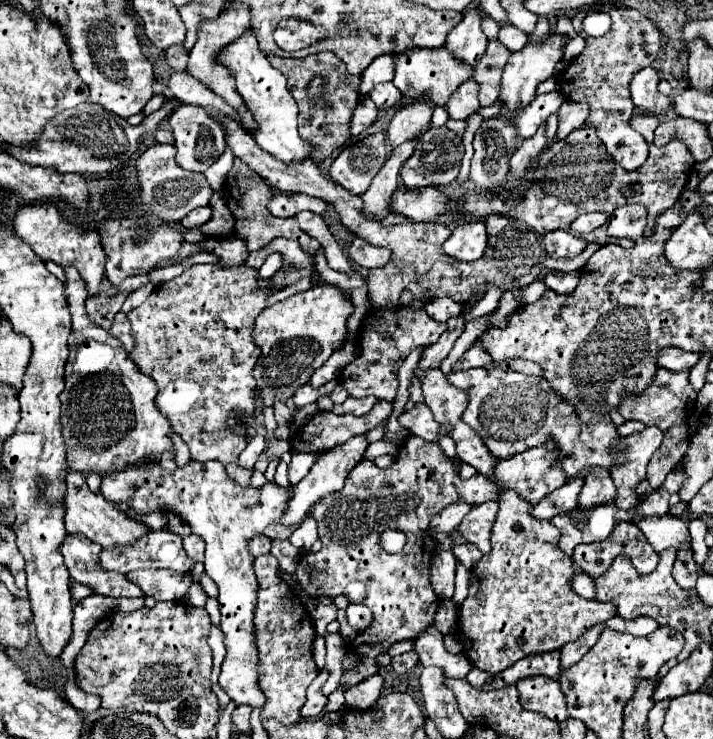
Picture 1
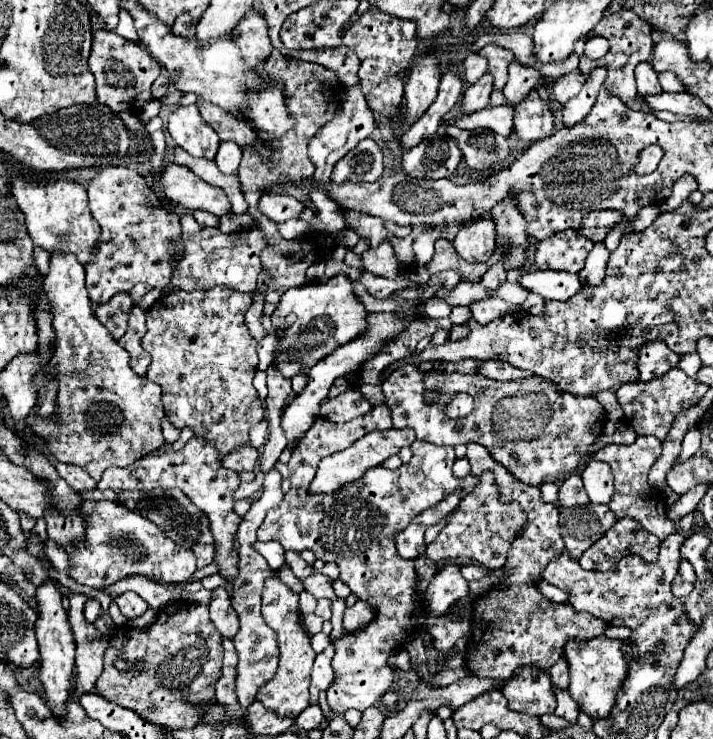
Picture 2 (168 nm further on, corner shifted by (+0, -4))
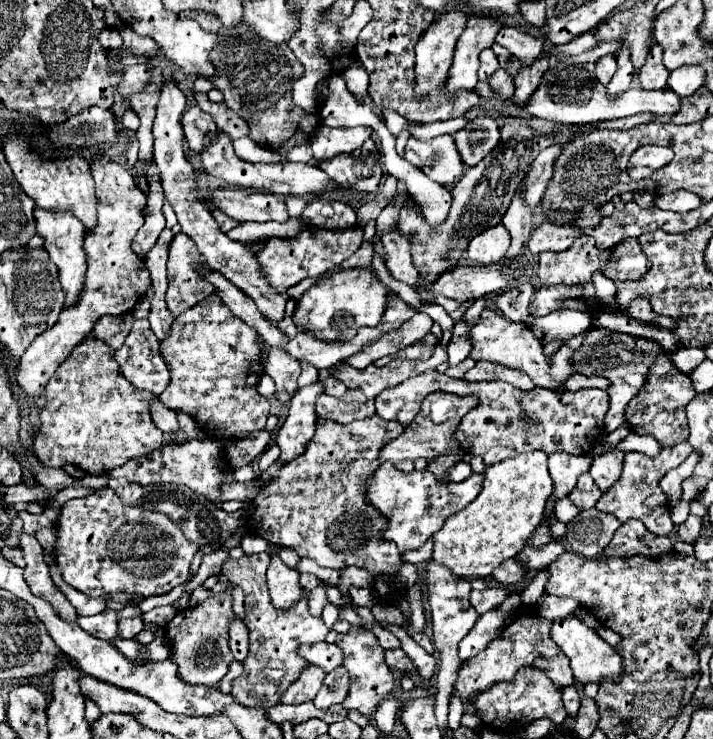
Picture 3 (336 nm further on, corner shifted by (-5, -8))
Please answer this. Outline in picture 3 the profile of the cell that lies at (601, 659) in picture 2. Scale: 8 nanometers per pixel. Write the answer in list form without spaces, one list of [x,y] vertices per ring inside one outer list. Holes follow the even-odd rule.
[[[567,615],[565,619],[555,619],[553,627],[551,627],[551,637],[563,649],[563,653],[569,657],[575,681],[599,683],[605,677],[609,677],[613,681],[621,679],[621,657],[617,655],[617,651],[611,645],[607,645],[591,627],[585,627],[585,623],[581,623],[581,619],[577,619],[577,615]]]

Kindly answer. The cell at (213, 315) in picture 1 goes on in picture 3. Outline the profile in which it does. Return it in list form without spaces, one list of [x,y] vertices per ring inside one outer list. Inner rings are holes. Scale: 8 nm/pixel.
[[[213,293],[195,307],[181,313],[173,325],[171,335],[161,345],[161,355],[169,363],[171,369],[171,383],[169,387],[159,395],[159,399],[169,409],[179,409],[191,417],[197,419],[197,425],[203,433],[207,433],[211,439],[243,439],[249,433],[263,429],[265,421],[269,417],[269,401],[257,393],[257,381],[259,375],[263,375],[261,365],[261,345],[257,341],[257,333],[245,325],[241,319],[237,319],[225,303]]]

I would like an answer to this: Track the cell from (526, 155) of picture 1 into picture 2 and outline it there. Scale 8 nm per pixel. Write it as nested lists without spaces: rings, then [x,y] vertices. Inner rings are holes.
[[[532,91],[514,111],[516,111],[514,129],[520,141],[536,143],[552,135],[554,131],[552,111],[544,105],[544,101],[538,97],[536,91]]]

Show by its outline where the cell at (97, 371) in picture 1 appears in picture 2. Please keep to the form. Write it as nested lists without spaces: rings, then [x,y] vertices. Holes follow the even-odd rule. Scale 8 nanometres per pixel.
[[[52,255],[50,257],[50,273],[44,279],[44,287],[48,291],[48,299],[52,303],[52,325],[56,327],[56,349],[52,363],[58,365],[58,413],[60,421],[36,419],[34,433],[44,437],[50,453],[70,465],[78,465],[90,473],[94,481],[100,481],[102,473],[108,467],[128,467],[134,461],[142,459],[150,451],[164,445],[160,423],[164,419],[160,385],[152,383],[146,377],[140,377],[130,367],[130,355],[120,347],[112,335],[108,335],[106,327],[98,323],[92,301],[88,299],[88,291],[84,285],[84,267],[76,261],[74,255]]]

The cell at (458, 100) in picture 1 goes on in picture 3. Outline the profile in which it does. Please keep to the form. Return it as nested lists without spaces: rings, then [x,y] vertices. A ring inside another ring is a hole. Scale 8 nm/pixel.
[[[499,69],[495,75],[491,75],[491,77],[489,77],[489,85],[491,85],[499,95],[503,95],[505,99],[513,97],[515,83],[513,83],[513,77],[511,77],[505,69]]]

